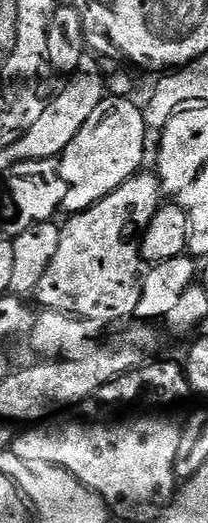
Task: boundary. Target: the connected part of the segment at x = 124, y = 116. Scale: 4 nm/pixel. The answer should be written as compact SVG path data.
M107 95L101 103L97 103L93 115L89 115L86 128L75 139L75 145L71 145L63 164L64 176L71 186L61 208L64 214L70 215L87 209L140 172L142 165L139 164L147 149L149 130L142 108L133 102L131 97Z

